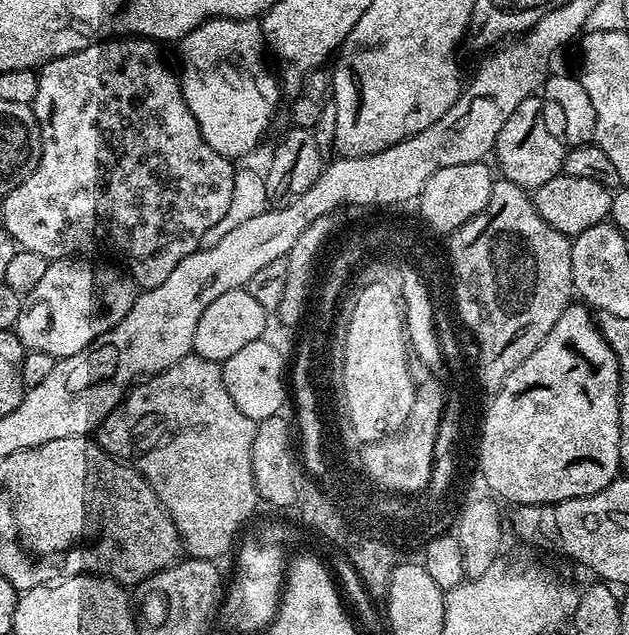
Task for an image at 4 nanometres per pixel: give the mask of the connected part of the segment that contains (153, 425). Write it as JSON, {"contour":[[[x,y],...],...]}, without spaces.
{"contour":[[[195,352],[178,360],[178,364],[170,364],[161,374],[133,385],[98,427],[100,447],[117,460],[130,460],[140,476],[152,485],[177,526],[183,549],[191,557],[209,560],[220,560],[237,545],[242,527],[256,510],[258,495],[252,471],[255,435],[256,423],[240,411],[230,392],[226,392],[221,363],[206,360]]]}

